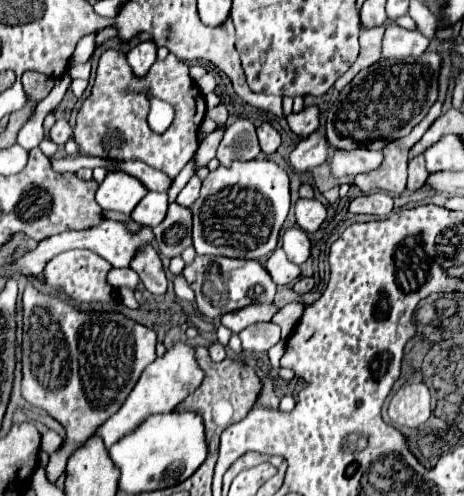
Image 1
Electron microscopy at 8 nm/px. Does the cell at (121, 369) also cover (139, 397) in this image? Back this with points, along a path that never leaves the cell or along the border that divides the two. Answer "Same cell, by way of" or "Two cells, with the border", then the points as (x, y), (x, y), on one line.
Two cells, with the border (107, 420), (122, 407), (122, 404), (130, 395), (131, 389), (134, 389), (146, 366), (149, 366), (157, 357)

